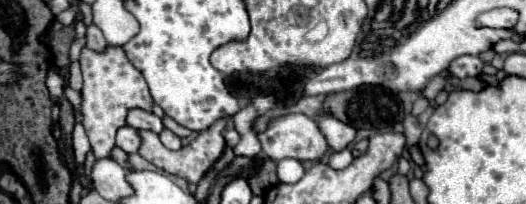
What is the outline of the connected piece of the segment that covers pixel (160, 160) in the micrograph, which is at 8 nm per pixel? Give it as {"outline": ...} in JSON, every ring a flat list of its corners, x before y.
{"outline":[[212,128,200,132,188,146,180,148,178,152,172,152,172,150,168,150,168,148,164,148,164,144,162,144,160,138,158,138,158,134,154,134,154,132,144,130,144,132,140,132,140,136,142,136,140,156,144,156,148,162,152,162,154,166,158,166,160,170,164,170,164,172,168,172,168,174,182,176,182,178,188,180,188,182,198,182,198,180,210,170,210,166,220,158,220,154,222,154,222,150,224,150,224,146,226,146,222,132,214,132]]}

